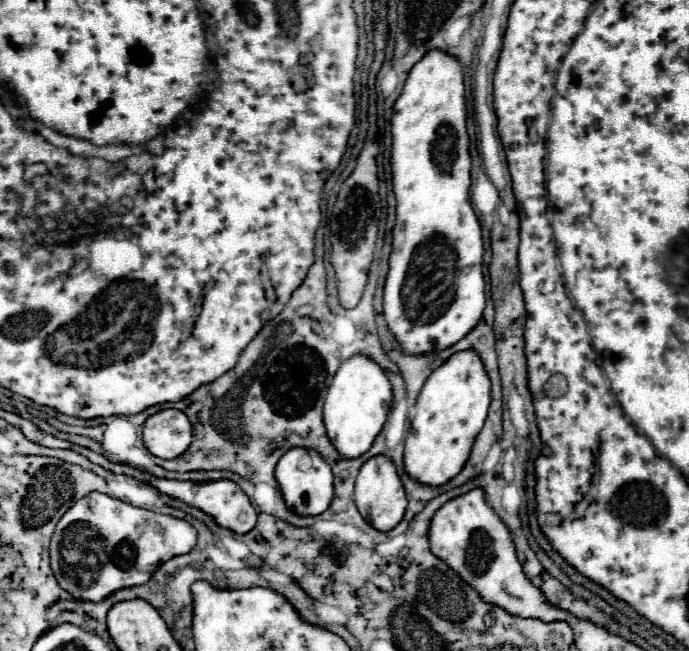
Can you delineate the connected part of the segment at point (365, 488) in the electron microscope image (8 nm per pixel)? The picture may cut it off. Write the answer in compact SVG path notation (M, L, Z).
M377 456L377 458L371 458L369 462L365 462L365 466L361 468L361 472L357 476L357 482L355 482L353 500L357 504L359 514L373 528L377 528L379 532L393 530L401 522L401 518L405 514L405 508L407 508L405 490L403 490L403 484L401 484L399 476L397 476L395 464L385 456Z

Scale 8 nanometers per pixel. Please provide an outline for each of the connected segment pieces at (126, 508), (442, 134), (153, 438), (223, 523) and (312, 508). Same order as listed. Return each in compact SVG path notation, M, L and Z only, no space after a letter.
M91 492L59 520L51 538L51 570L71 598L103 602L111 594L147 584L155 570L177 554L187 554L197 542L191 524L171 516L135 508L121 500Z
M429 54L429 58L421 58L417 66L409 72L409 78L403 86L401 96L397 98L393 106L391 116L391 134L393 134L393 146L391 146L391 176L393 176L393 194L397 198L397 210L395 210L395 226L393 226L393 244L389 254L389 272L385 280L383 290L383 316L387 322L387 328L391 330L395 342L399 348L409 356L423 356L433 350L445 350L453 344L457 344L461 338L465 338L481 320L483 308L485 308L485 280L483 280L483 238L481 238L481 226L473 212L471 200L469 200L469 170L471 170L471 156L469 156L469 136L467 136L467 112L465 112L465 86L463 86L463 70L459 62L445 54Z
M161 410L147 418L143 442L153 456L165 460L177 458L191 444L191 422L179 410Z
M71 446L71 448L73 448L75 452L87 456L93 464L99 464L99 466L103 466L105 470L111 470L113 474L127 474L127 476L133 476L133 478L139 480L139 482L151 484L151 486L157 488L161 494L167 494L167 496L171 496L171 498L175 498L175 500L179 500L179 502L191 506L191 508L199 508L201 512L205 512L207 516L211 516L211 518L213 518L221 528L233 530L233 532L237 532L237 534L247 534L247 532L255 526L257 514L255 514L255 510L253 510L249 498L245 496L245 492L243 492L237 484L233 484L233 482L229 482L229 480L207 482L207 484L179 482L179 480L161 480L161 478L153 478L153 476L149 476L147 472L141 472L141 470L137 470L137 468L131 468L131 466L127 466L127 464L113 464L113 462L109 462L107 458L103 458L101 454L91 452L91 450L87 450L87 448L81 448L81 446Z
M287 450L275 466L275 480L283 492L287 508L299 516L319 516L329 508L333 500L333 472L329 464L313 450Z

